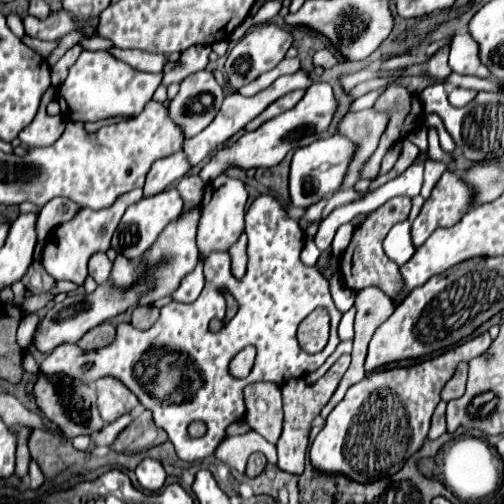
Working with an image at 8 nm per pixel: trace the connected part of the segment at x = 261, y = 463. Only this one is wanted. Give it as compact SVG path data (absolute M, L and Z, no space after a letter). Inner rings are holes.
M254 453L250 459L248 459L248 465L246 465L246 475L248 477L256 477L264 471L266 467L266 457L260 455L260 453Z

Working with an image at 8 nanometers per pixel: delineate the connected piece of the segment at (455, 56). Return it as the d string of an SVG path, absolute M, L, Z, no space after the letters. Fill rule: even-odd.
M456 33L450 45L450 69L460 75L476 75L476 77L488 77L488 67L480 61L478 55L478 43L468 33Z

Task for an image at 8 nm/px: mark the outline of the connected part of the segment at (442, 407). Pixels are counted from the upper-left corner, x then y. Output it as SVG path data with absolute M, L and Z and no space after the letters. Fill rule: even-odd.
M440 401L440 403L436 405L434 415L432 415L432 427L430 427L430 431L428 431L428 437L430 437L430 439L436 439L436 437L440 437L442 433L446 433L444 413L446 413L446 403Z

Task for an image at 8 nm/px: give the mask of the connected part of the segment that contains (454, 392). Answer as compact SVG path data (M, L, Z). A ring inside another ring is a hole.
M460 363L460 367L456 367L456 375L452 375L452 379L442 389L442 399L444 401L458 399L458 397L464 395L464 389L466 389L466 371L468 371L466 363Z

